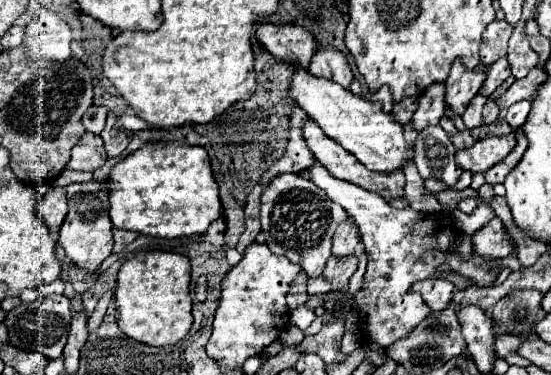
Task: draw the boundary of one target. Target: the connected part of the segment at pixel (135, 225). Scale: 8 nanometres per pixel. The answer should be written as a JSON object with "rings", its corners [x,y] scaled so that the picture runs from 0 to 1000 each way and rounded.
{"rings":[[[265,381],[203,445],[192,504],[207,605],[272,632],[363,627],[374,621],[385,589],[403,579],[396,493],[385,488],[381,424],[363,387]]]}

